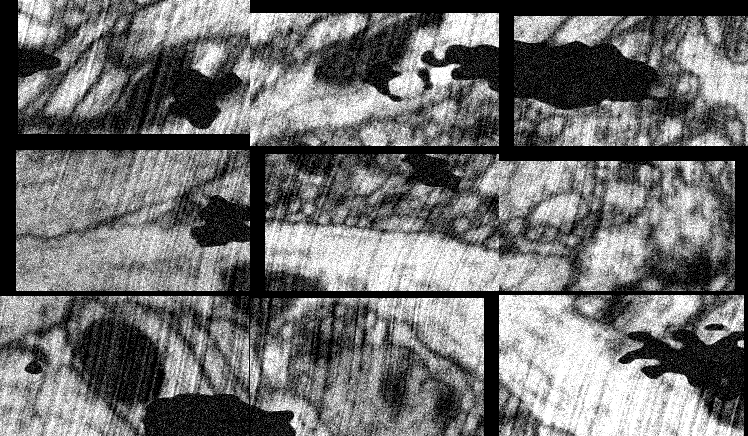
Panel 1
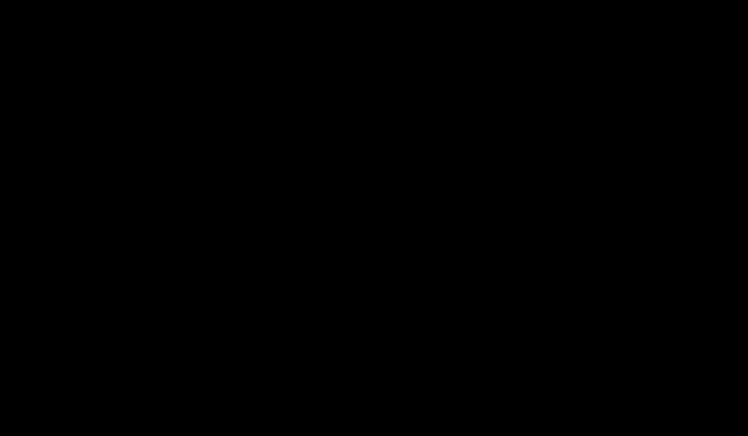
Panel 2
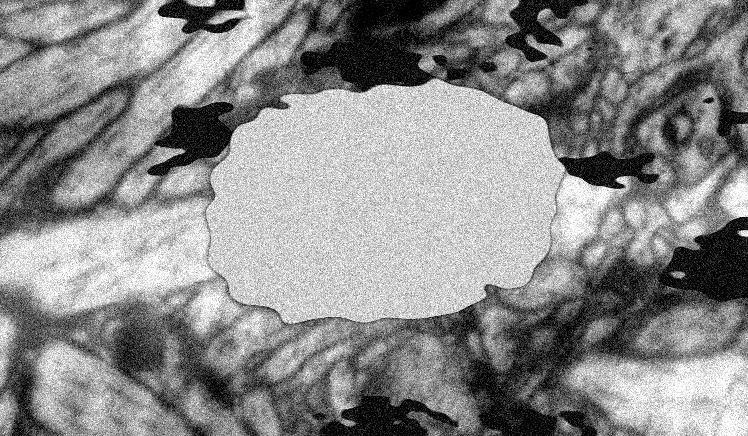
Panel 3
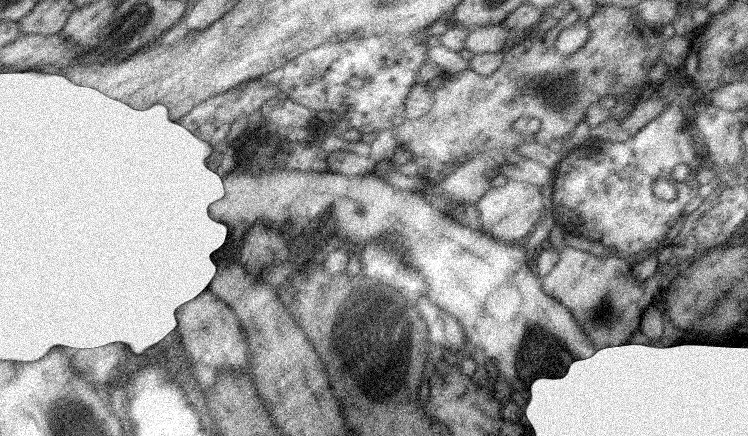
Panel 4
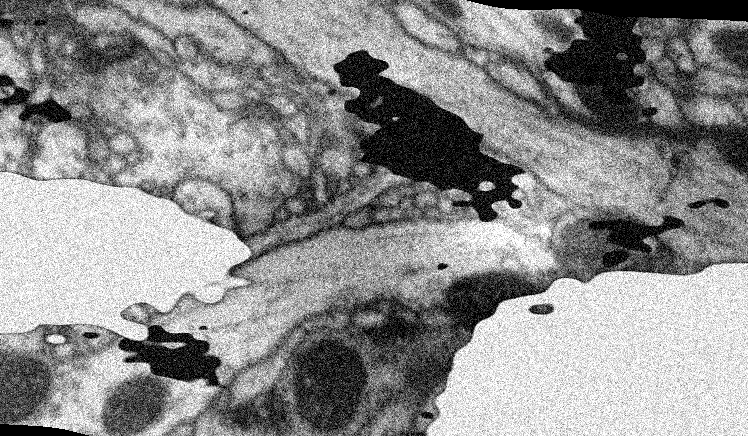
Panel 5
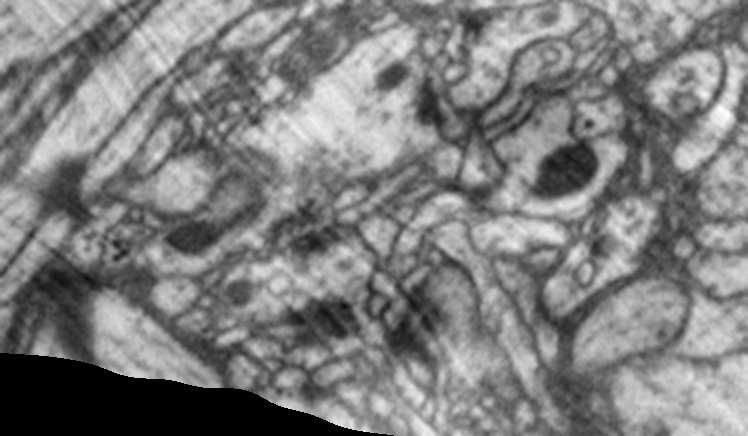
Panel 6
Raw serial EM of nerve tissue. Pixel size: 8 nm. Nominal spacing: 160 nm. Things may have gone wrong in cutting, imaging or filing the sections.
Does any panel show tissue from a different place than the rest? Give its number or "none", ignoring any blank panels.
none

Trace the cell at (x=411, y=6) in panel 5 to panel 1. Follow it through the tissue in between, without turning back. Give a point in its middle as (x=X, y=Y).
(x=345, y=25)

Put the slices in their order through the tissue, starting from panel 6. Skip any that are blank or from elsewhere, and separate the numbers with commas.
6, 3, 1, 5, 4

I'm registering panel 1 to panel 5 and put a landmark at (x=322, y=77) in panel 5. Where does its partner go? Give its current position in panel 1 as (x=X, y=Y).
(x=453, y=100)

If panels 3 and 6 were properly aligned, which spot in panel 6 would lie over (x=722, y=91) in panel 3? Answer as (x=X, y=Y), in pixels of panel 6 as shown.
(x=730, y=80)

